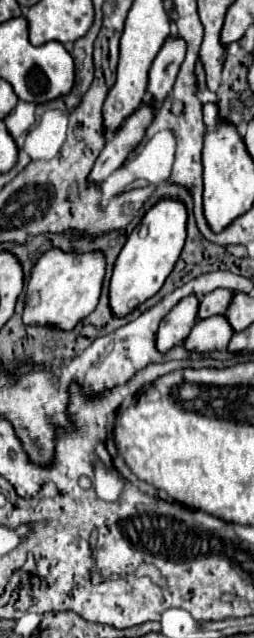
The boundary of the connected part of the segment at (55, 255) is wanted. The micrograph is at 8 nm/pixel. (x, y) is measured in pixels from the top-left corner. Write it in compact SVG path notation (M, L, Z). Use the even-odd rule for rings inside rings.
M59 249L47 251L31 269L23 323L31 327L33 325L55 327L61 331L75 329L75 325L79 325L87 315L95 311L101 295L103 277L105 277L105 259L101 253L73 255L73 253L63 253Z

